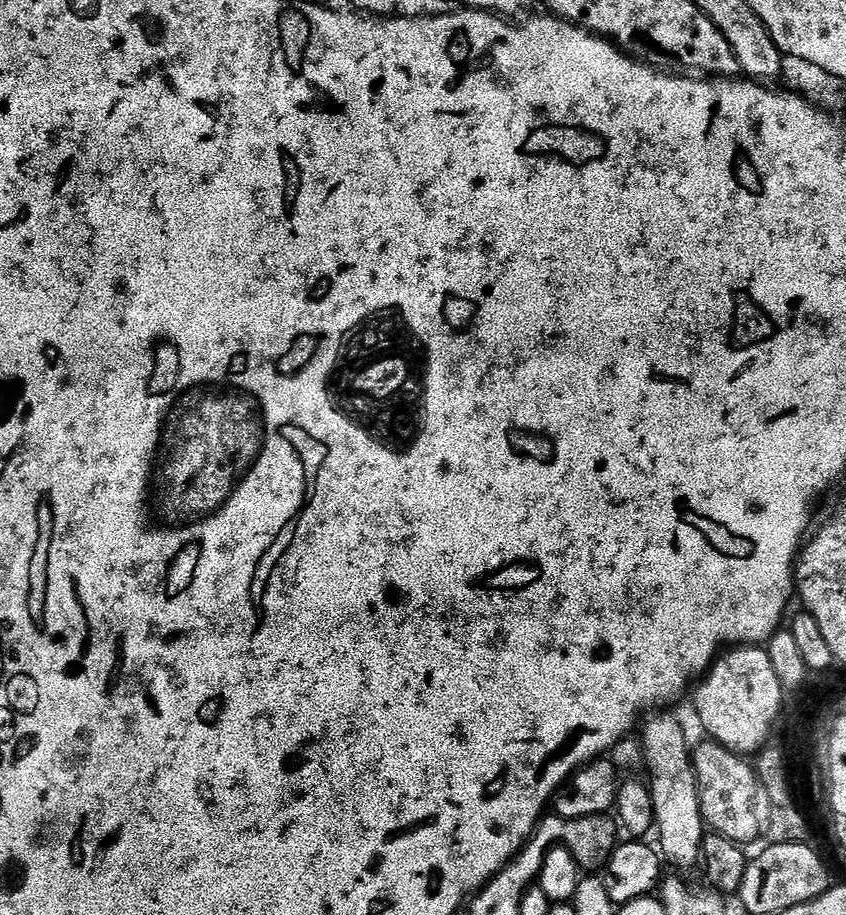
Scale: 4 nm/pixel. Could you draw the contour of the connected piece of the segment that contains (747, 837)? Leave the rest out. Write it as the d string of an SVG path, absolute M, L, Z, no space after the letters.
M706 741L697 751L693 751L693 768L696 776L696 788L699 792L700 809L702 810L705 825L715 833L718 833L739 846L746 846L746 843L754 841L764 828L763 819L760 815L764 815L771 809L772 796L766 792L762 793L758 790L759 775L756 770L746 764L743 757L735 752L722 747L713 741Z

